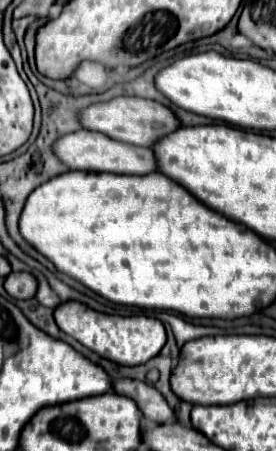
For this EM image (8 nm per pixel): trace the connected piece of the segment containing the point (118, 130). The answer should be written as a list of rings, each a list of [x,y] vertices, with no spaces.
[[[116,97],[108,103],[96,103],[84,111],[80,111],[80,121],[90,131],[100,131],[116,141],[144,145],[144,147],[152,147],[162,137],[166,137],[182,127],[178,117],[166,105],[150,101],[150,99],[142,99],[142,97]]]

